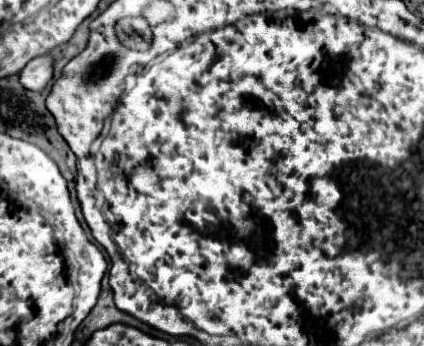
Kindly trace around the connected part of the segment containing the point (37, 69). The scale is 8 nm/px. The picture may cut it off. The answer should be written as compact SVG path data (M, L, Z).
M43 54L43 56L37 56L33 58L31 62L27 62L27 66L19 72L21 76L21 84L27 88L27 90L43 90L51 78L53 78L53 64L55 60L49 56L49 54Z

